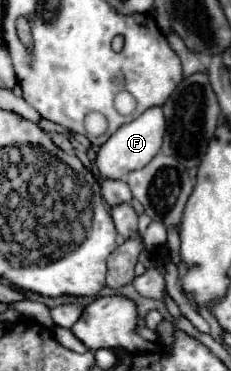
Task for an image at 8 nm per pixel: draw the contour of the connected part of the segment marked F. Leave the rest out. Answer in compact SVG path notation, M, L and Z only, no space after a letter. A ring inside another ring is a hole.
M149 107L145 113L141 113L131 123L121 125L121 129L117 129L117 133L113 133L101 145L101 149L97 153L97 159L95 159L97 169L107 179L125 179L129 171L145 167L159 153L161 143L163 143L163 135L165 135L163 111L161 111L161 107Z

